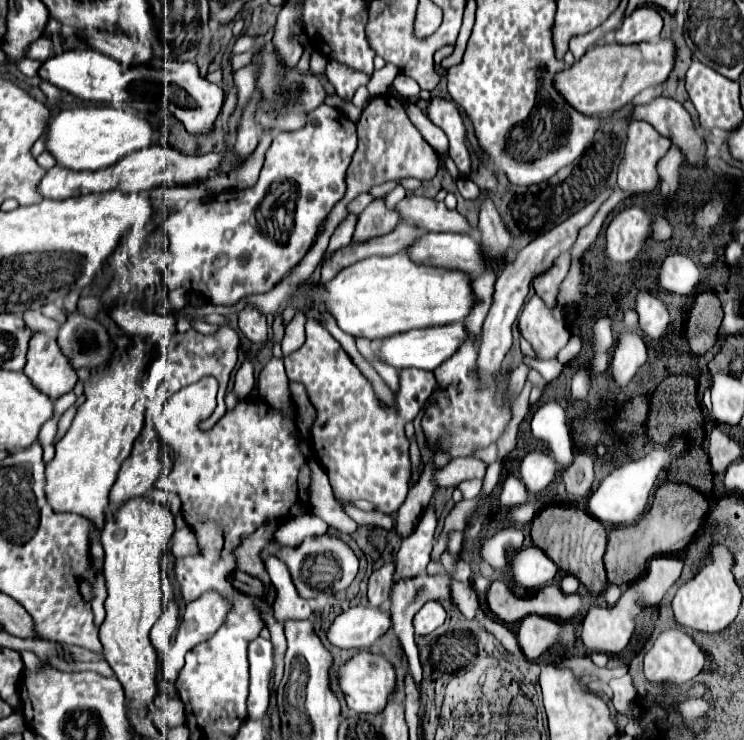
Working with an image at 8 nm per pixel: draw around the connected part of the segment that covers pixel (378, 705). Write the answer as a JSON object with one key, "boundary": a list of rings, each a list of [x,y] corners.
{"boundary":[[[365,650],[365,652],[359,652],[357,656],[353,656],[345,666],[341,666],[339,686],[345,692],[345,700],[351,710],[363,712],[363,714],[377,714],[377,712],[385,710],[385,704],[387,704],[391,692],[395,692],[397,674],[395,674],[393,664],[389,660],[385,660],[385,656]]]}

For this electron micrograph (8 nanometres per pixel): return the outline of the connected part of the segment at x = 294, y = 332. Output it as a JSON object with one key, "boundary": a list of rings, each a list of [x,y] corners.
{"boundary":[[[299,310],[299,312],[293,316],[293,320],[287,324],[285,338],[283,338],[283,342],[281,342],[285,356],[291,354],[291,352],[295,352],[295,350],[305,342],[305,330],[303,330],[305,320],[307,320],[307,318],[305,318],[305,312]]]}

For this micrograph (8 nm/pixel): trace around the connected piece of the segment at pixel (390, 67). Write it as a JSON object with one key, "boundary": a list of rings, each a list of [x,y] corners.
{"boundary":[[[387,64],[385,68],[375,70],[373,78],[367,84],[369,94],[371,96],[383,96],[383,94],[387,94],[387,90],[389,90],[389,86],[391,86],[391,82],[393,82],[393,78],[397,74],[399,74],[399,68],[395,64]]]}

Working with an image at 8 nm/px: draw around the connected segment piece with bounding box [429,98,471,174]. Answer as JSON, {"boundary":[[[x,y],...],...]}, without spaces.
{"boundary":[[[433,98],[429,104],[429,118],[433,124],[437,124],[449,138],[449,144],[453,146],[453,162],[463,174],[469,174],[469,152],[465,146],[465,126],[459,114],[459,108],[453,100]]]}

